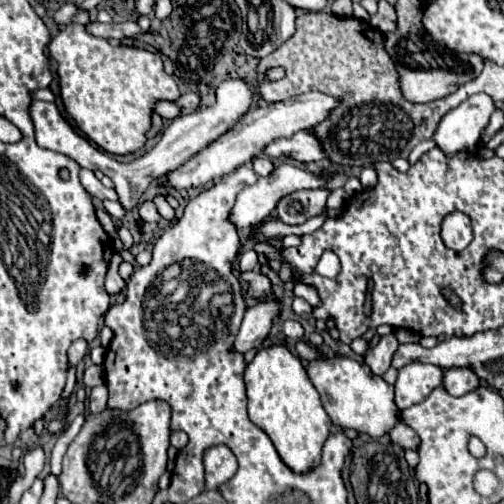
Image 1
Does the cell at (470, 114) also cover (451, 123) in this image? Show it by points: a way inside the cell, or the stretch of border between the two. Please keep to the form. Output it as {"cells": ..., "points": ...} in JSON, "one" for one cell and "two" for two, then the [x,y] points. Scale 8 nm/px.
{"cells":"one","points":[[460,118]]}

